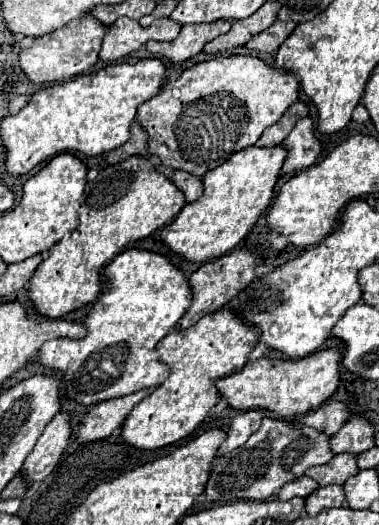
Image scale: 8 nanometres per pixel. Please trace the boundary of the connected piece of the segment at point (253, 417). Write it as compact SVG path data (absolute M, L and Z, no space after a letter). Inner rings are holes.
M247 410L243 414L235 416L231 420L231 426L229 426L229 432L227 432L227 440L223 442L223 446L219 448L217 454L223 456L223 454L243 446L249 440L249 436L259 430L261 420L263 420L263 412L261 410Z

